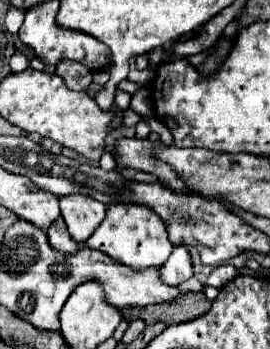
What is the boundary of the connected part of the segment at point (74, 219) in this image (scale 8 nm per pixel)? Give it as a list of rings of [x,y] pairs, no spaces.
[[[83,194],[61,196],[59,204],[61,204],[61,216],[67,222],[73,240],[77,242],[85,242],[105,218],[105,204],[97,202],[91,196]]]

